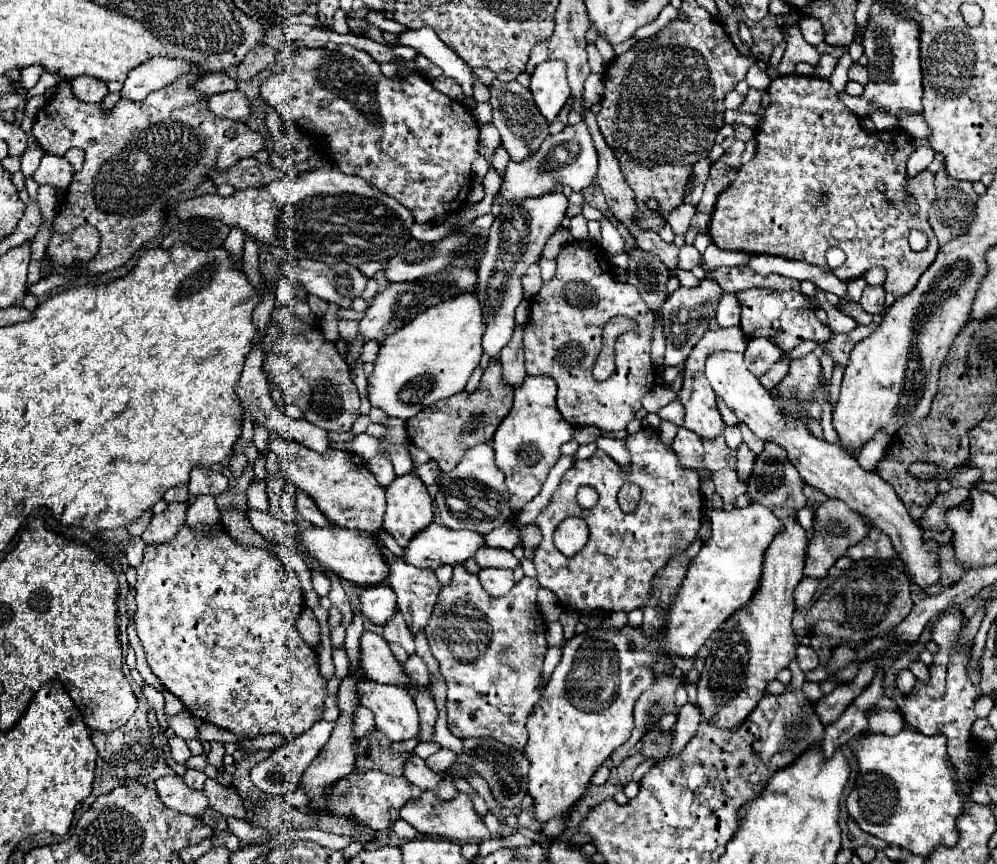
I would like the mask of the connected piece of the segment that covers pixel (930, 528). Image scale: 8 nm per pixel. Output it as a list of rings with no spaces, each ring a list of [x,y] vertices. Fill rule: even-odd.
[[[951,489],[949,493],[939,493],[933,503],[925,509],[923,517],[919,519],[919,525],[923,529],[923,539],[925,541],[935,541],[939,545],[947,545],[953,537],[951,527],[945,521],[945,513],[951,507],[959,507],[969,501],[969,491],[967,489]]]

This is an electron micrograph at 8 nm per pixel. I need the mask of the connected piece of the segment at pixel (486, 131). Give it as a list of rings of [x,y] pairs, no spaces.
[[[481,125],[479,129],[481,137],[479,137],[479,153],[485,159],[491,159],[493,151],[501,145],[501,139],[497,139],[497,129],[493,125]]]

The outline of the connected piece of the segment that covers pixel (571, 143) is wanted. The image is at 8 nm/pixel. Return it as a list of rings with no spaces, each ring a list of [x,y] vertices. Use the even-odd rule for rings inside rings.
[[[579,121],[577,125],[569,125],[565,131],[557,135],[549,135],[545,143],[541,145],[541,151],[533,153],[531,159],[525,163],[509,163],[507,165],[507,177],[501,183],[499,189],[499,201],[493,205],[493,215],[501,213],[501,205],[511,199],[525,199],[525,197],[541,197],[545,193],[555,191],[555,185],[569,185],[575,193],[581,193],[587,189],[597,175],[597,151],[591,141],[589,127],[585,121]]]

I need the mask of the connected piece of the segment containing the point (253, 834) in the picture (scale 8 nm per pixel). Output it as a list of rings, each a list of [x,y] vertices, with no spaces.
[[[227,817],[225,819],[227,821],[227,829],[231,831],[231,833],[235,833],[243,843],[245,843],[245,847],[247,845],[251,845],[253,841],[261,841],[261,837],[265,837],[265,829],[261,829],[261,827],[255,827],[255,825],[251,825],[251,823],[247,823],[245,819],[235,819],[235,817]]]

